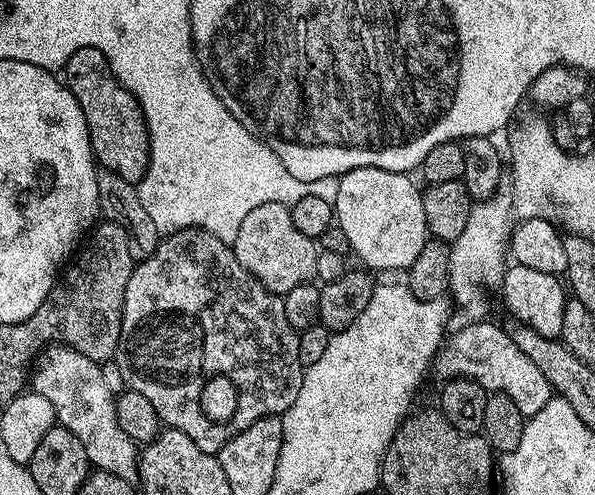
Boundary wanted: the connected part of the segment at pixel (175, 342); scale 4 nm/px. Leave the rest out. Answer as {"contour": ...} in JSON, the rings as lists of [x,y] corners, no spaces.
{"contour":[[[193,228],[179,230],[177,234],[161,237],[156,251],[148,258],[139,259],[133,265],[130,284],[126,284],[126,296],[122,304],[120,339],[114,361],[116,367],[122,372],[125,387],[146,396],[165,427],[186,432],[186,436],[190,436],[190,440],[194,440],[194,444],[198,444],[198,448],[202,448],[202,452],[219,455],[222,447],[231,438],[238,436],[238,432],[244,430],[244,380],[254,378],[254,382],[258,380],[268,386],[268,408],[273,416],[283,415],[284,411],[290,408],[290,404],[294,404],[294,400],[298,396],[298,388],[302,388],[306,369],[298,356],[299,343],[299,333],[290,324],[290,320],[286,320],[283,297],[274,293],[273,290],[267,290],[255,276],[246,272],[246,268],[242,268],[242,264],[238,260],[235,249],[229,243],[218,240],[218,236],[214,236],[210,232]]]}

